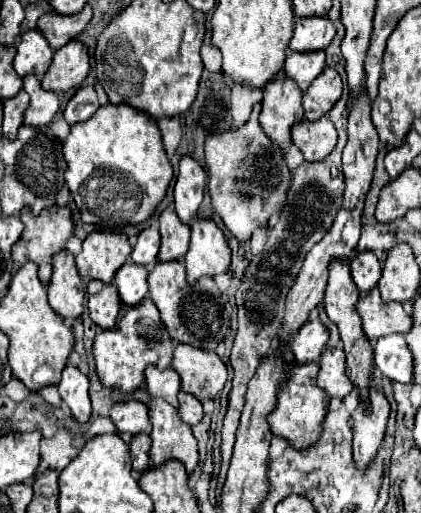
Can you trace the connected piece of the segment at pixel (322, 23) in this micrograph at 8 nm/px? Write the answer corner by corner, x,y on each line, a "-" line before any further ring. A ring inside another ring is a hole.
296,17
290,49
300,53
326,49
334,35
336,27
328,17

